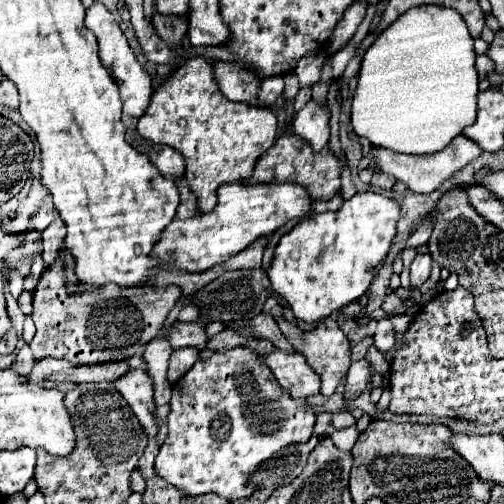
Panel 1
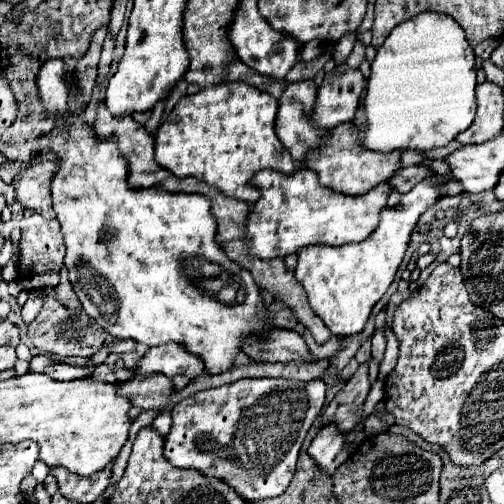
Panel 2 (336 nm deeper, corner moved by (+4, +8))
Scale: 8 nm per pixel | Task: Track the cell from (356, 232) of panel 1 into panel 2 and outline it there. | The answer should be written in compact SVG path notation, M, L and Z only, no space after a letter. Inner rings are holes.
M436 176L434 180L424 180L422 188L428 188L428 202L402 202L398 208L388 208L382 214L380 226L376 232L358 244L348 246L308 246L298 254L296 280L304 286L310 306L318 318L328 326L328 330L336 336L354 336L360 334L370 318L374 304L386 294L390 284L396 278L398 266L404 260L410 236L418 218L426 208L434 206L436 200L446 196L444 184L446 176Z

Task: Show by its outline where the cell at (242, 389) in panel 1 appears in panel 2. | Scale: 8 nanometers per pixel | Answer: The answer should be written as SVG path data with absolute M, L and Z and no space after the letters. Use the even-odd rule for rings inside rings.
M260 378L238 380L230 386L202 390L190 398L180 400L172 408L172 430L166 436L164 456L176 468L192 468L204 476L214 476L230 484L246 502L280 496L296 470L296 460L302 442L318 418L326 400L326 386L322 380L284 380L284 378Z

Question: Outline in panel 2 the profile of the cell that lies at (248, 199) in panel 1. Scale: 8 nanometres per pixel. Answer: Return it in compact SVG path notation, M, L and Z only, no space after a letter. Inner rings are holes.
M298 168L292 176L262 170L254 178L254 186L262 190L262 196L250 210L246 242L250 244L250 254L256 258L284 258L304 246L342 246L366 240L376 230L376 224L380 224L380 212L388 206L386 200L392 192L392 184L382 182L368 194L346 196L320 184L316 172L310 168Z

